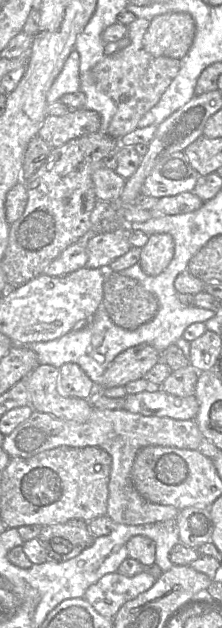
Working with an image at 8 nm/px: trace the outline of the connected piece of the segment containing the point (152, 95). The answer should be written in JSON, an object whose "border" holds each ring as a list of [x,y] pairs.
{"border":[[[136,18],[127,27],[130,44],[112,55],[105,56],[92,69],[92,77],[98,89],[108,95],[117,106],[116,114],[107,130],[117,140],[138,128],[141,118],[159,102],[181,67],[181,60],[153,56],[144,50],[142,41],[150,21]]]}

